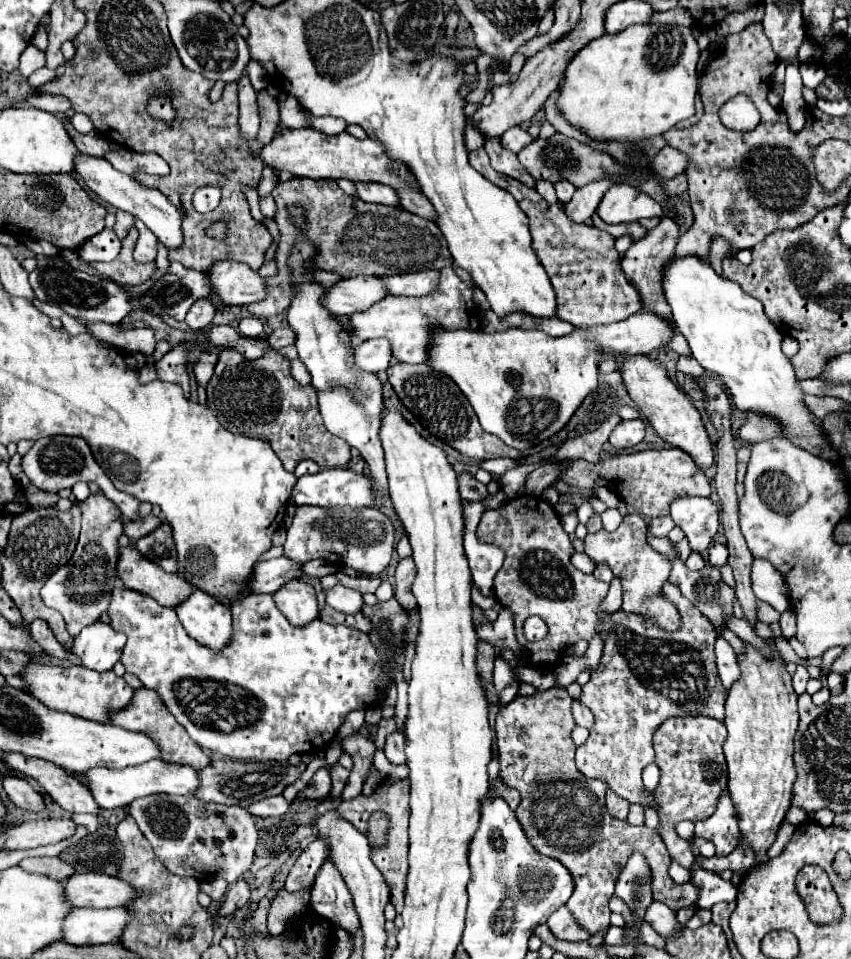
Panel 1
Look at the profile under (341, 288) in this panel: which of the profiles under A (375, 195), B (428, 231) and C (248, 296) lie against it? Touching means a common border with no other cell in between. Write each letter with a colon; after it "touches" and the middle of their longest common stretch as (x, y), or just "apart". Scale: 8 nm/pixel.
A: apart
B: touches (363, 274)
C: apart

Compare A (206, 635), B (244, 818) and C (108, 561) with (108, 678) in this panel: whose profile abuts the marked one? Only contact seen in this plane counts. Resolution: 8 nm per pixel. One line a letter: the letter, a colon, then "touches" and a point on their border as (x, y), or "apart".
A: apart
B: apart
C: apart

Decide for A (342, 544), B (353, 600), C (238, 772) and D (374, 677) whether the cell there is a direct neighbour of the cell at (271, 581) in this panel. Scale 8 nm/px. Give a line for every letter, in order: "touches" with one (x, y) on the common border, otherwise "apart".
A: touches (293, 560)
B: apart
C: apart
D: touches (260, 593)

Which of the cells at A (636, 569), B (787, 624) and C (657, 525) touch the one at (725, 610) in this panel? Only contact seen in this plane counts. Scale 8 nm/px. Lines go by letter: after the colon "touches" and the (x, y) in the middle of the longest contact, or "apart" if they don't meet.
A: touches (660, 553)
B: apart
C: touches (656, 536)

